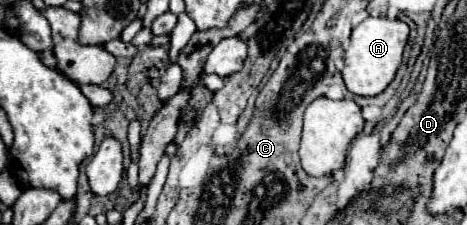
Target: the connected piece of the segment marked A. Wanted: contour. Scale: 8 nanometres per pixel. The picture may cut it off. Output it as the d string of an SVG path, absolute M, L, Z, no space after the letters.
M368 16L360 22L350 36L350 46L344 52L342 78L346 88L358 96L378 96L394 78L398 66L402 64L402 52L408 40L408 24L400 20L390 20L386 16Z

